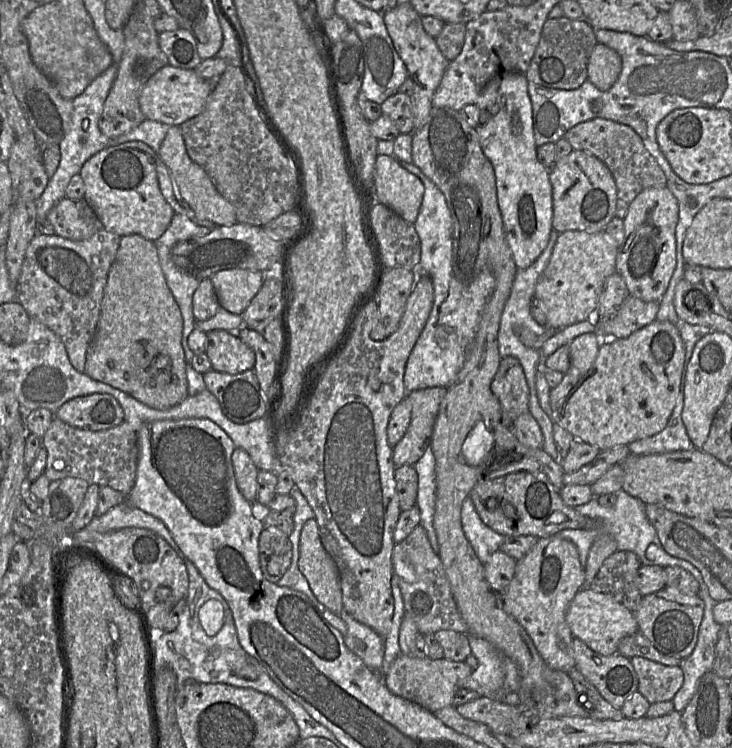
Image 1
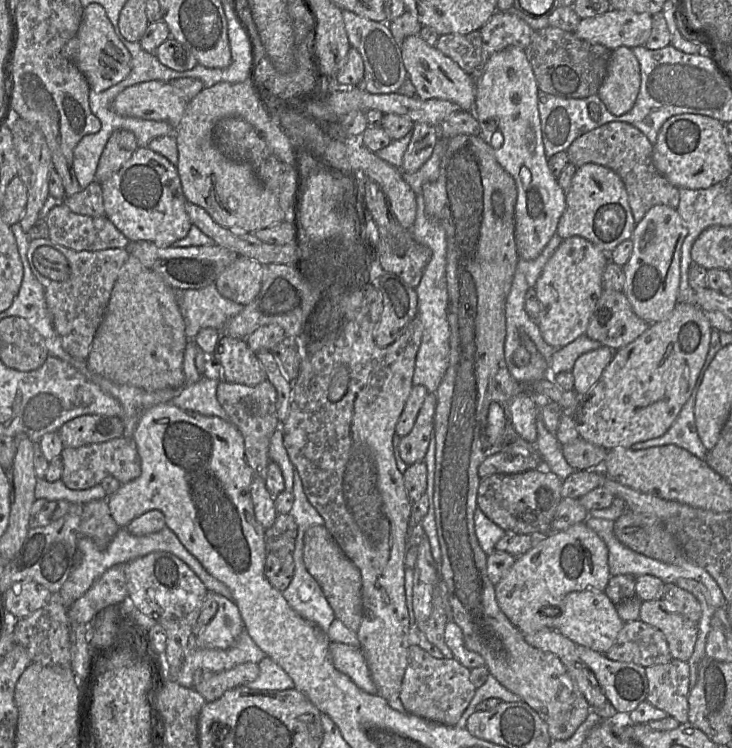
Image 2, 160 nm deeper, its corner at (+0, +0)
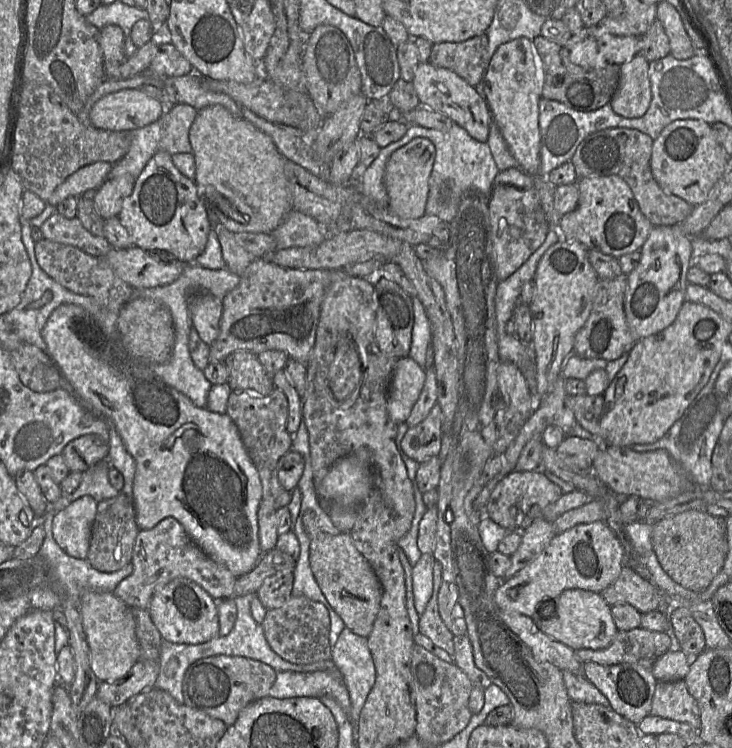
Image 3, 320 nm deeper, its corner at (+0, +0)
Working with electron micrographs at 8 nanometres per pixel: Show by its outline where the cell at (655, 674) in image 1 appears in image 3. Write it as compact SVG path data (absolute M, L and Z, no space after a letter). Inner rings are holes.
M658 681L651 702L650 714L686 723L696 730L701 726L698 707L685 681Z

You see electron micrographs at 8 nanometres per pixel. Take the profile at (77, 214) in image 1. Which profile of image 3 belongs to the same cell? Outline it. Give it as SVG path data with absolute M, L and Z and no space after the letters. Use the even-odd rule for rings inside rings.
M55 212L40 228L45 239L74 246L92 256L105 256L113 249L104 236L91 234L78 217L68 219Z

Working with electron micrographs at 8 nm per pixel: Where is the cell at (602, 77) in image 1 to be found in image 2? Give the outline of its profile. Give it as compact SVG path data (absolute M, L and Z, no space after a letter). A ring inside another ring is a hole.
M621 46L613 50L606 78L597 94L609 112L617 116L629 112L636 102L640 85L640 64L632 49Z

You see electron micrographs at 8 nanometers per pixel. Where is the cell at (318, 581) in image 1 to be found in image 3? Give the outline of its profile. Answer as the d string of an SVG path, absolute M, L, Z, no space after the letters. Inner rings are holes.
M312 511L304 513L302 525L310 538L310 567L322 593L345 627L352 633L367 638L373 629L382 598L382 586L374 570L356 549L349 533L331 535L322 532Z

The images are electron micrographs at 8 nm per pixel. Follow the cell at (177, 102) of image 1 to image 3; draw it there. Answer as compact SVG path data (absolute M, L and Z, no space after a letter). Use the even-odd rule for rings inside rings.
M122 89L99 99L89 113L93 127L131 131L147 126L162 115L162 103L140 89Z

